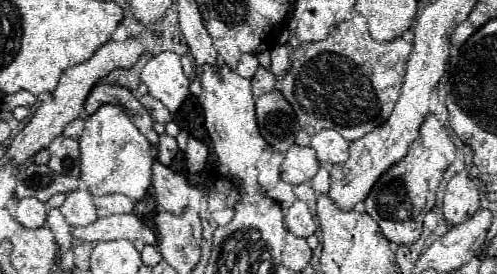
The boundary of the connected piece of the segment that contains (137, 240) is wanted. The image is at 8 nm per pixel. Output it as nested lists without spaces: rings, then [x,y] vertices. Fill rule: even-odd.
[[[129,212],[129,214],[115,214],[115,216],[107,216],[107,218],[99,218],[97,222],[83,226],[83,228],[75,228],[73,236],[85,242],[101,242],[101,240],[117,240],[117,238],[127,238],[135,244],[135,248],[139,252],[145,250],[145,240],[141,236],[143,224],[141,220]]]

